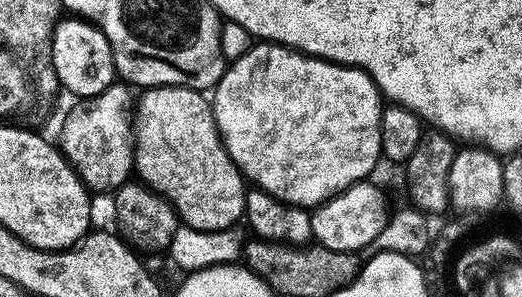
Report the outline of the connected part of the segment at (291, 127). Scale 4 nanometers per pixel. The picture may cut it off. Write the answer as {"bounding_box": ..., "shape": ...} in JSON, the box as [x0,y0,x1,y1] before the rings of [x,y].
{"bounding_box":[213,43,385,207],"shape":[[[255,43],[241,59],[230,62],[223,70],[223,78],[213,90],[213,108],[215,122],[219,128],[219,137],[229,151],[233,163],[248,182],[264,189],[269,195],[281,199],[287,205],[318,207],[338,193],[344,193],[350,185],[368,180],[375,169],[375,164],[383,157],[381,147],[381,115],[385,108],[385,98],[375,86],[375,81],[365,70],[353,69],[350,65],[337,65],[333,61],[322,61],[320,57],[308,57],[297,49],[288,49],[286,45],[274,43]]]}

